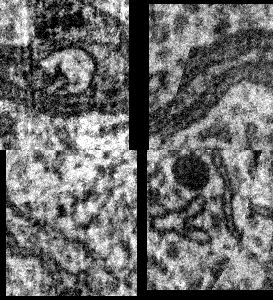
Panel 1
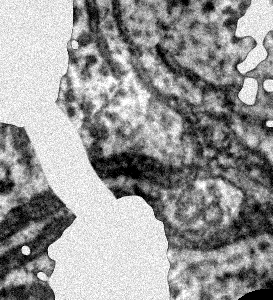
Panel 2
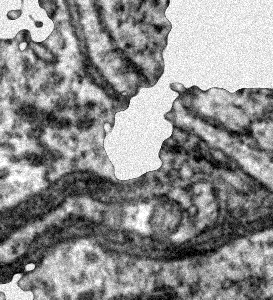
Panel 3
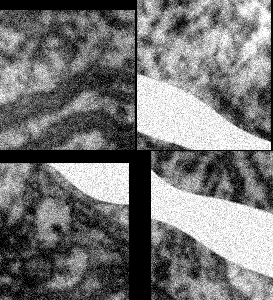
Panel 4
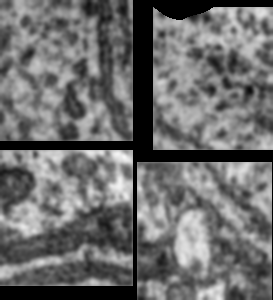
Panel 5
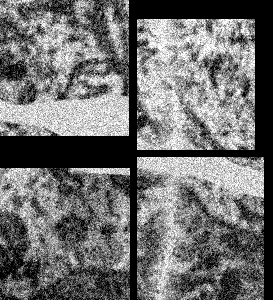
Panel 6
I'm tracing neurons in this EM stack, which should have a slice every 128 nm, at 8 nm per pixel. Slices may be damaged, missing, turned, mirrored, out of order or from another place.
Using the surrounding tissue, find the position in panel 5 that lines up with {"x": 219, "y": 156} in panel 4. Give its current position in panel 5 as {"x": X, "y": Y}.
{"x": 94, "y": 29}

